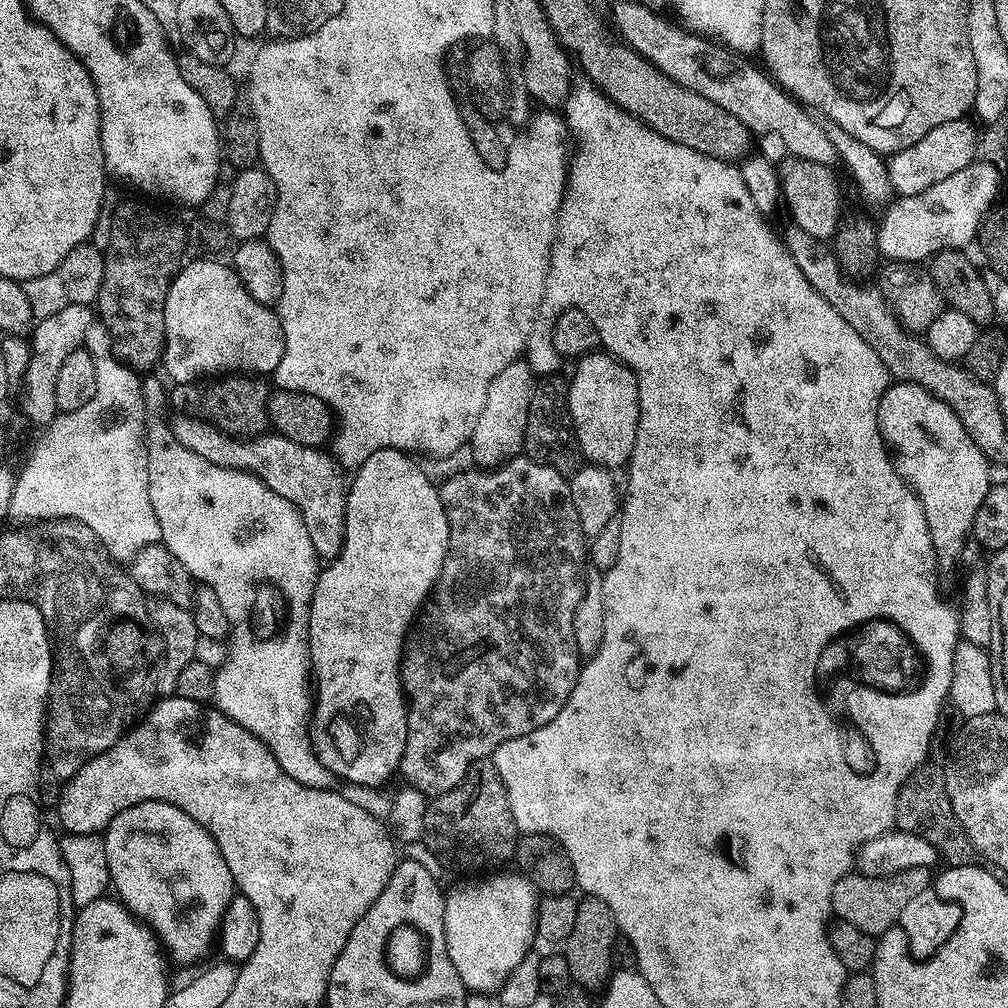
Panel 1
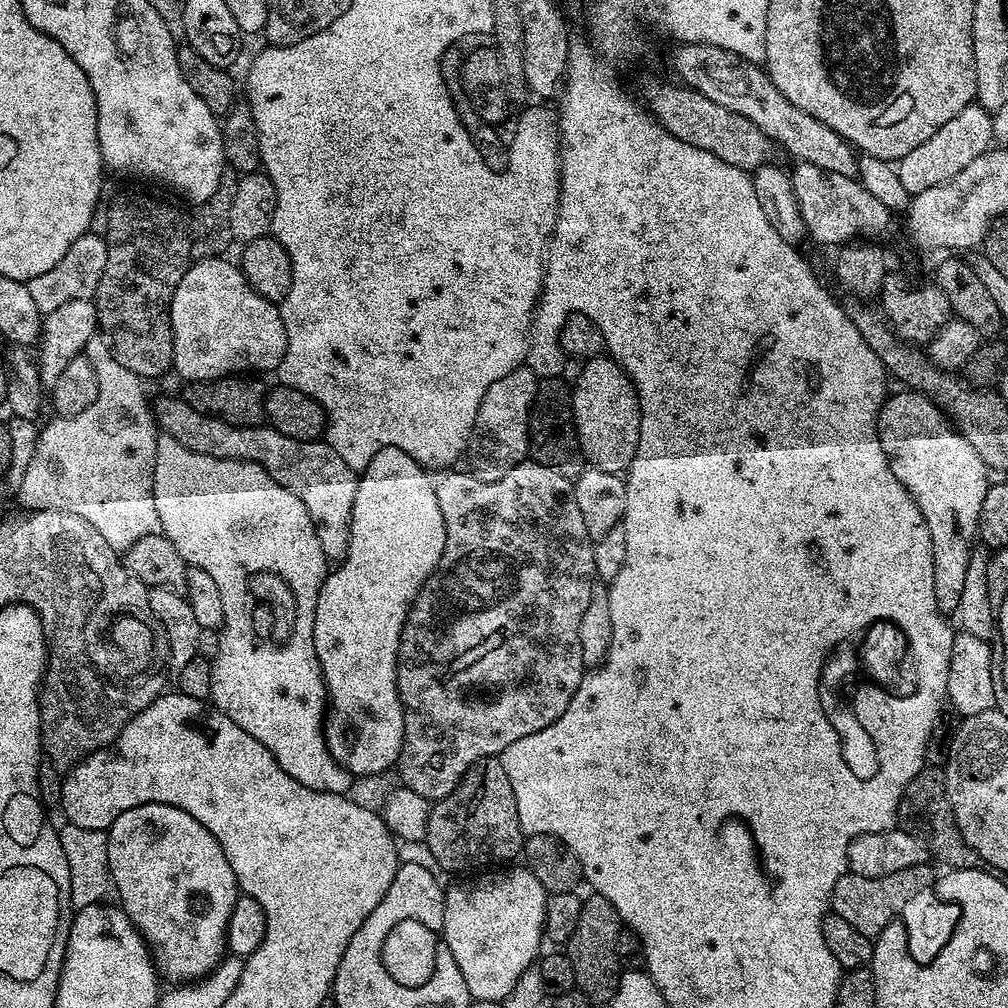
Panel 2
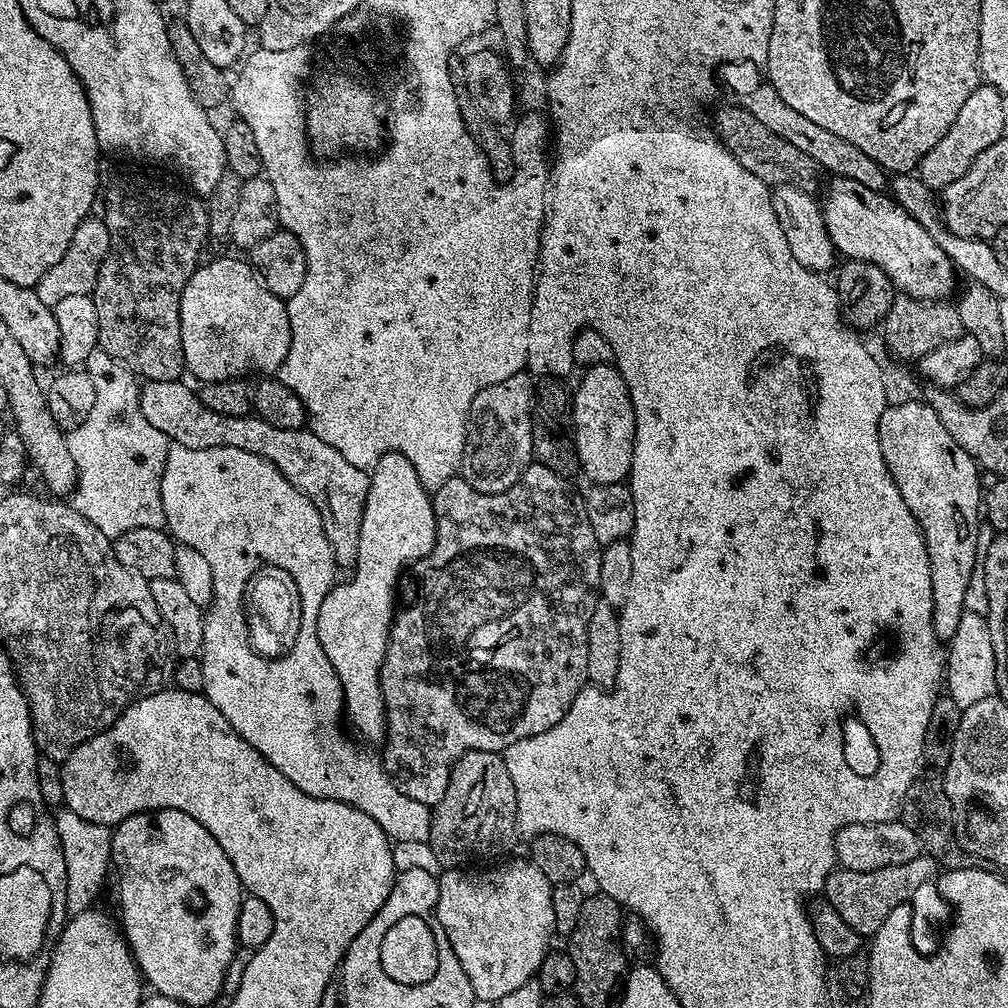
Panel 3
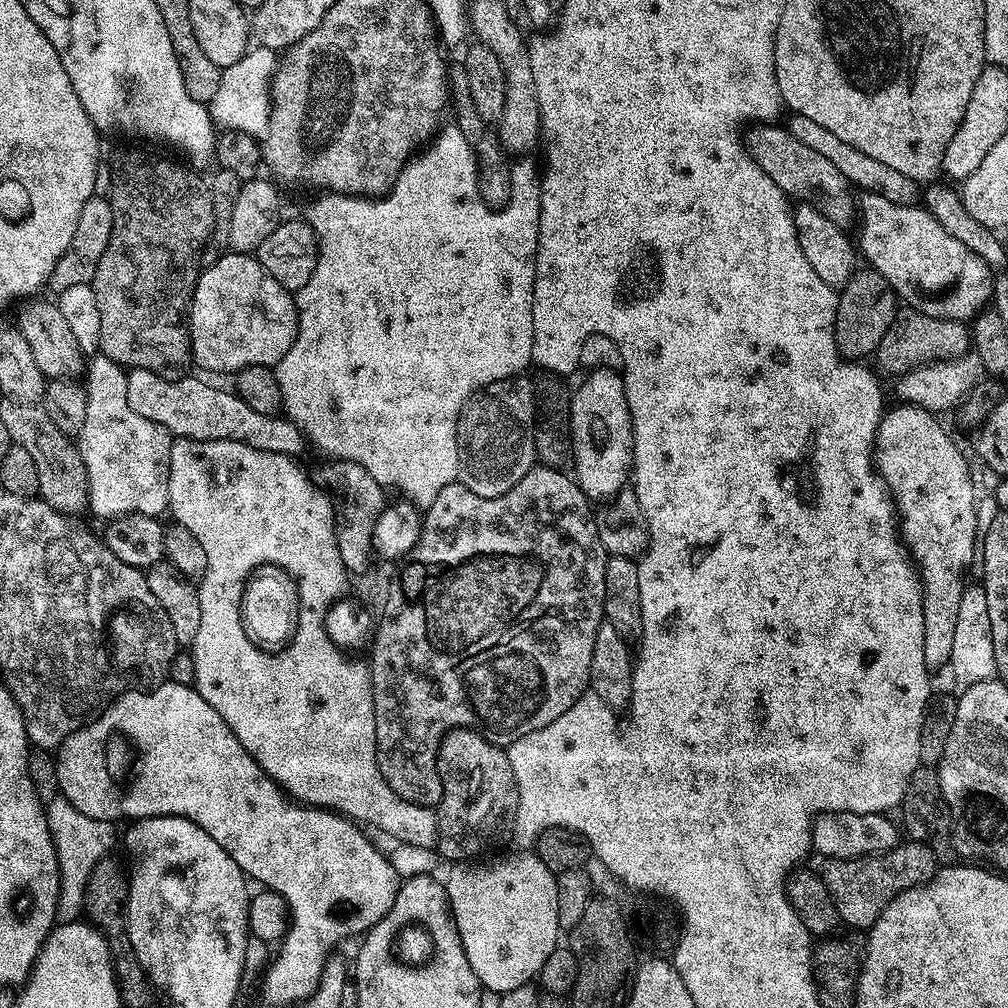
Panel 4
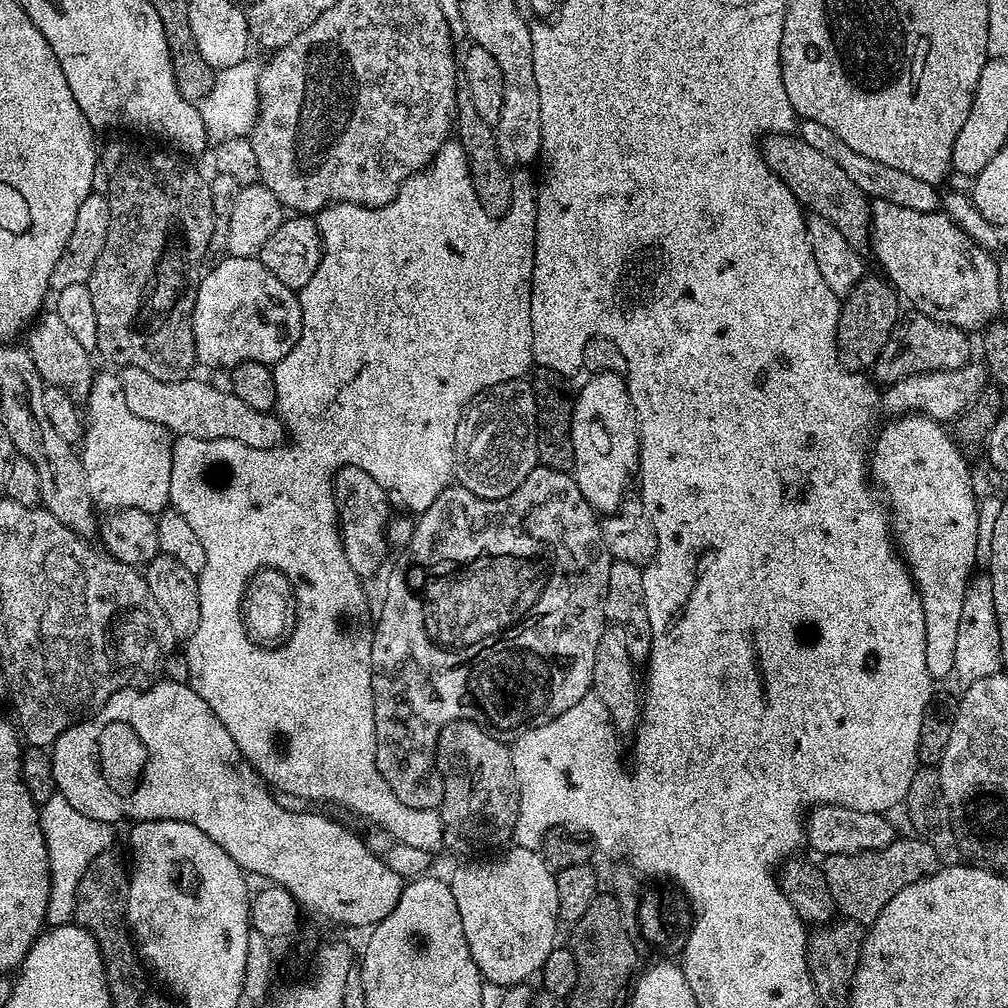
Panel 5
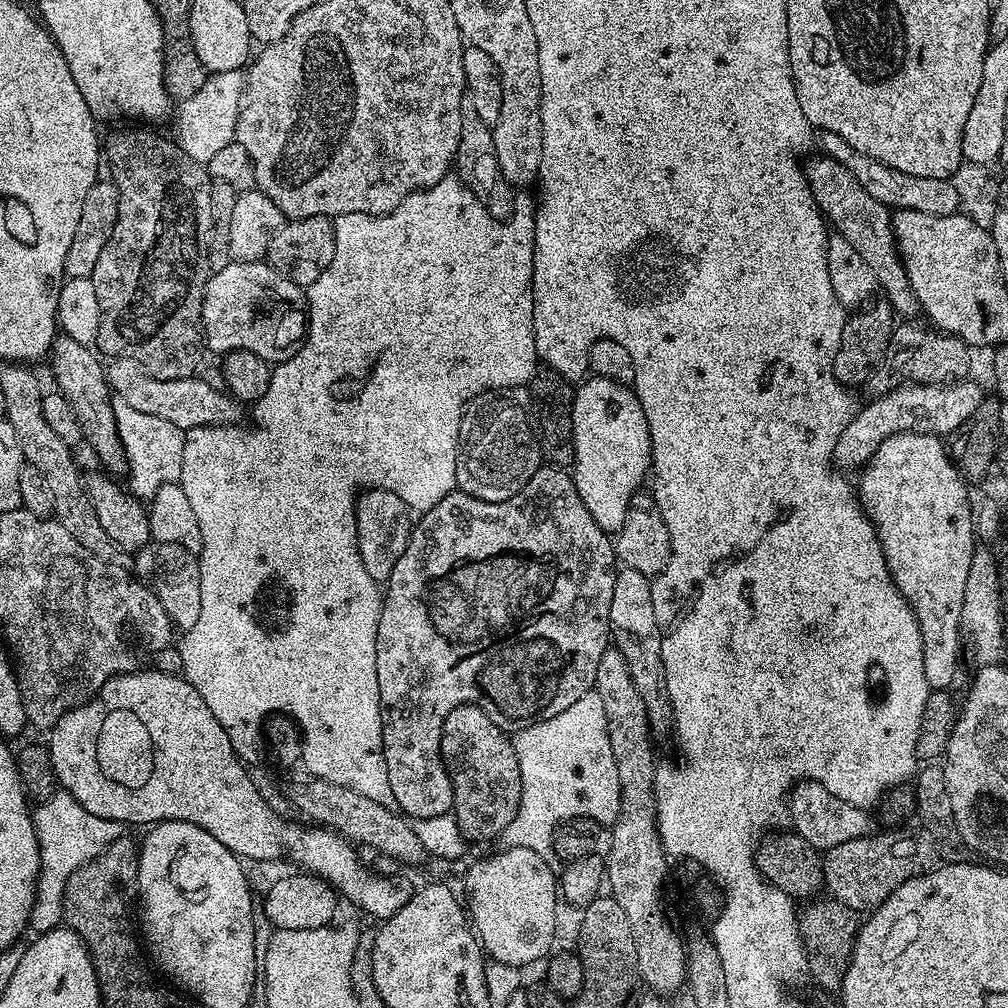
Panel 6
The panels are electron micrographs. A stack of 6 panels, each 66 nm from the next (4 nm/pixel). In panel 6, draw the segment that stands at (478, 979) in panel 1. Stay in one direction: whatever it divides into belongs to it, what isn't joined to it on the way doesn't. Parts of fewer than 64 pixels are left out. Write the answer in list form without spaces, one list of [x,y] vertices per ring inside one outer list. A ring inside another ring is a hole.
[[[514,850],[490,862],[476,866],[472,872],[464,872],[462,886],[470,891],[472,911],[469,919],[477,939],[485,953],[497,963],[526,968],[526,965],[541,961],[550,936],[558,931],[556,925],[556,900],[558,901],[557,875],[546,870],[546,866],[528,850]]]

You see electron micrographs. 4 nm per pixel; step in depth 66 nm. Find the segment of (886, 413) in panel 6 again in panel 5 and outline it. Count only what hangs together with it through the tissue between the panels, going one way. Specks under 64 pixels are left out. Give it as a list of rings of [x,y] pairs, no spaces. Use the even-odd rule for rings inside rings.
[[[969,362],[960,368],[950,368],[943,372],[919,372],[902,378],[887,385],[879,393],[878,404],[883,411],[885,408],[892,418],[905,414],[919,414],[929,416],[932,420],[952,422],[976,399],[976,393],[981,391],[985,384],[985,365],[980,362]]]

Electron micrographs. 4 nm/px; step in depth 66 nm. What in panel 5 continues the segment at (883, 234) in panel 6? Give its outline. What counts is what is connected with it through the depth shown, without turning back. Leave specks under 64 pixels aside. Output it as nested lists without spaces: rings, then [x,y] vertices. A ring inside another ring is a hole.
[[[774,132],[763,137],[762,155],[770,171],[777,173],[784,185],[796,195],[796,199],[811,215],[821,216],[833,223],[842,232],[850,246],[864,250],[870,244],[870,225],[872,210],[869,197],[864,195],[850,177],[830,158],[825,158],[819,150],[806,146],[799,135],[786,132]]]

